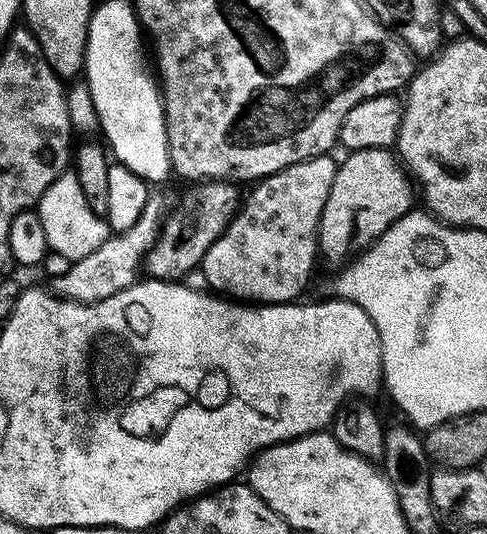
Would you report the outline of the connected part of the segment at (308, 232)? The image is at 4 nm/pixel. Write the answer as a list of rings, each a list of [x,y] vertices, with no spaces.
[[[325,154],[322,156],[315,156],[309,160],[298,162],[294,166],[286,166],[282,170],[278,170],[272,176],[265,176],[263,180],[255,185],[256,188],[252,193],[243,197],[242,203],[233,216],[232,221],[229,222],[227,230],[220,235],[215,242],[210,246],[210,250],[206,250],[204,259],[202,261],[202,271],[204,273],[205,285],[213,293],[223,294],[225,297],[231,298],[236,302],[247,302],[252,306],[259,306],[261,304],[290,304],[301,299],[300,296],[308,288],[308,279],[312,276],[312,267],[318,261],[318,241],[320,238],[320,219],[322,218],[322,210],[326,206],[326,198],[330,198],[330,186],[334,186],[334,174],[336,173],[337,161],[331,160],[331,155]]]

